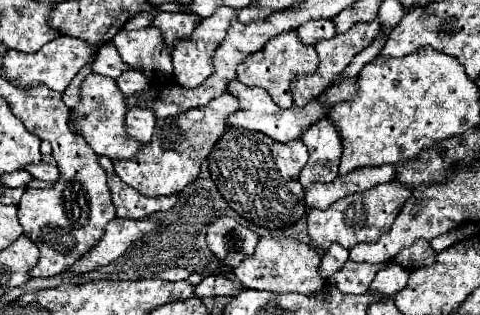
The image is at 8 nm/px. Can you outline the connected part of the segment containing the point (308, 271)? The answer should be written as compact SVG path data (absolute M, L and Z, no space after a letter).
M260 237L256 251L252 257L246 257L238 267L234 267L236 277L244 287L250 289L264 289L272 293L304 293L304 295L314 295L324 287L324 279L318 275L320 267L320 253L314 247L308 247L306 243L298 239L270 239L270 237Z

